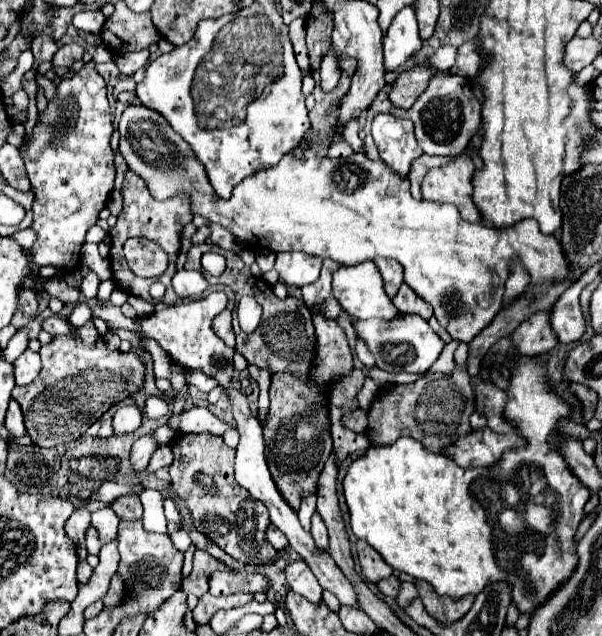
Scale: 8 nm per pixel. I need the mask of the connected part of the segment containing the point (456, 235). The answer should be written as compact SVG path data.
M130 105L122 117L120 117L120 153L124 155L128 167L132 171L136 171L136 175L144 177L152 197L164 201L168 197L174 197L174 195L188 195L190 201L192 201L192 211L194 213L200 213L204 215L206 219L210 219L212 223L220 223L222 227L226 227L228 231L232 231L242 243L250 243L250 249L254 251L302 251L302 253L310 253L310 255L318 255L322 259L332 259L340 265L360 265L364 261L372 261L374 257L388 257L388 259L396 259L402 267L404 267L404 281L406 285L410 285L418 297L422 297L426 303L432 305L434 309L434 317L438 319L438 323L452 335L452 339L458 339L458 341L464 341L464 343L470 343L492 319L494 315L502 309L504 305L504 281L508 277L508 265L510 265L510 259L514 255L520 255L522 259L522 265L526 267L526 271L532 275L532 283L544 283L544 281L562 281L564 277L568 277L568 269L564 269L564 253L560 253L560 243L554 235L544 235L540 233L538 229L538 223L534 219L524 219L508 229L494 229L494 227L488 227L484 223L468 223L460 217L458 209L454 205L438 205L438 203L432 203L432 201L418 201L410 195L410 181L408 177L400 177L394 169L388 169L388 165L384 165L384 161L372 161L368 159L366 155L362 153L354 153L352 157L348 159L328 159L328 157L318 157L314 155L312 151L302 151L302 149L294 149L290 155L284 155L284 159L280 161L280 165L272 167L272 169L266 169L262 173L254 173L252 177L246 177L240 185L236 185L236 189L232 191L232 197L228 201L220 201L220 197L216 197L212 193L212 185L208 185L208 177L204 177L204 167L200 167L200 163L196 161L196 157L192 157L192 151L188 149L188 143L172 131L172 127L164 121L164 117L160 117L160 113L144 107L144 105Z

